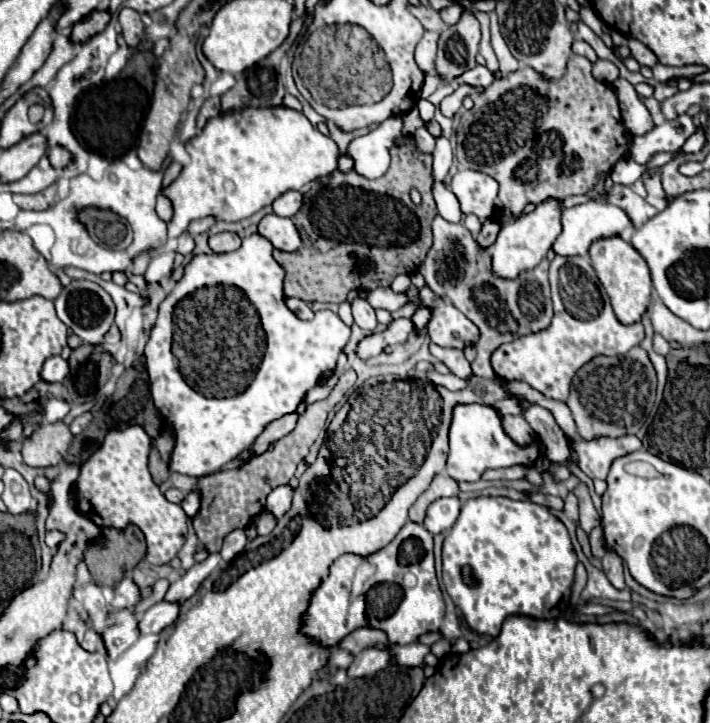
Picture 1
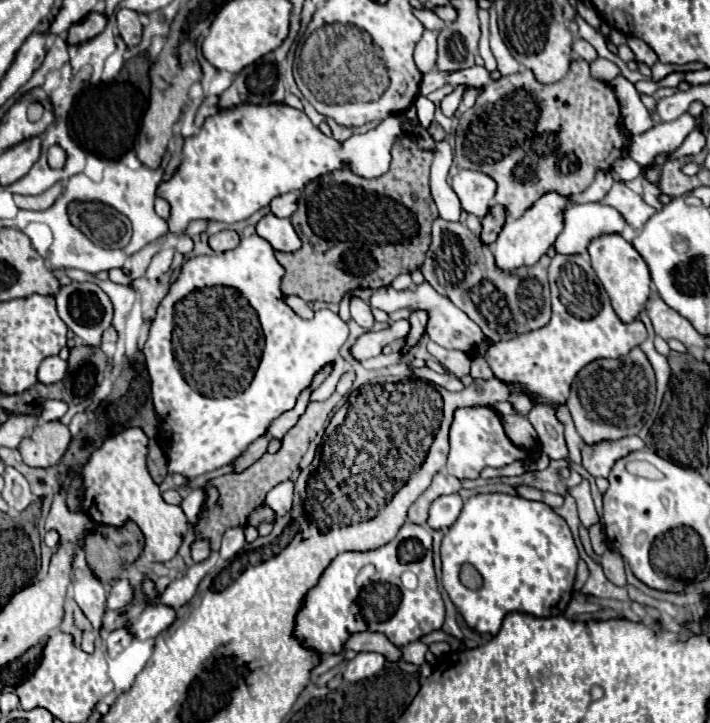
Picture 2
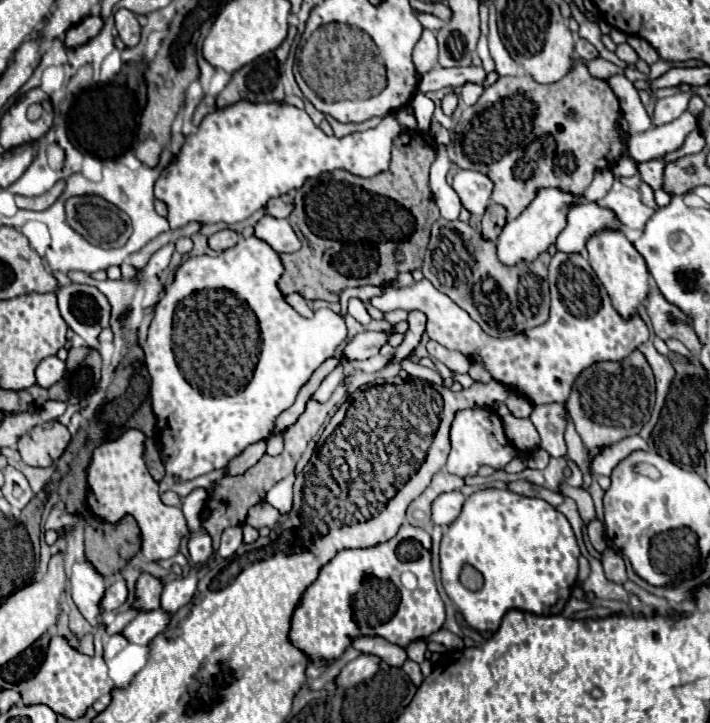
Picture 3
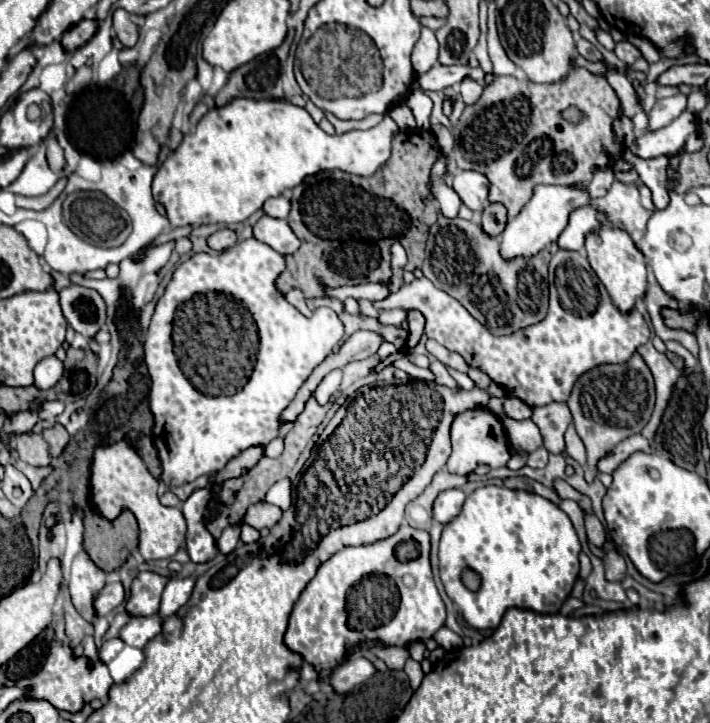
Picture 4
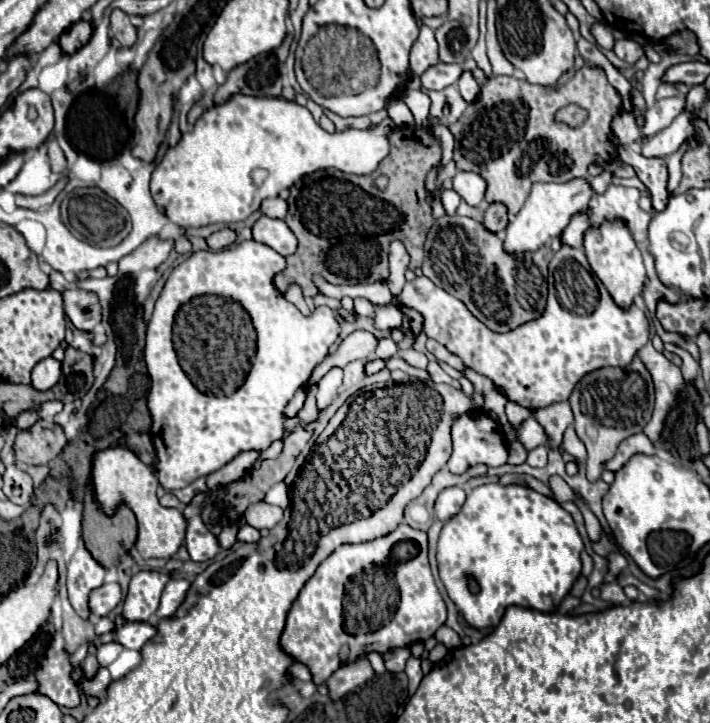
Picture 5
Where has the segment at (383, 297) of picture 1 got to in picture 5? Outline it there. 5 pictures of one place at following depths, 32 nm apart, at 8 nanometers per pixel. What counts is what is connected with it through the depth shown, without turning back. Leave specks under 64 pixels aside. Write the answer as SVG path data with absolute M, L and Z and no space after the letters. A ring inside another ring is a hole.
M562 246L552 262L550 262L550 276L548 276L548 306L542 318L522 324L520 328L508 332L508 334L496 334L488 330L480 320L476 320L470 310L454 296L450 296L446 290L434 286L432 280L426 276L414 278L412 282L406 282L400 294L392 296L392 300L386 306L406 306L414 308L424 316L424 334L428 338L434 338L442 346L446 346L450 352L458 354L464 364L484 376L488 376L500 392L530 410L544 408L554 402L568 400L574 384L588 372L604 366L628 366L634 354L650 340L650 324L644 312L636 306L630 306L628 310L622 310L616 306L608 290L602 286L602 282L592 272L586 254L582 248L568 248Z

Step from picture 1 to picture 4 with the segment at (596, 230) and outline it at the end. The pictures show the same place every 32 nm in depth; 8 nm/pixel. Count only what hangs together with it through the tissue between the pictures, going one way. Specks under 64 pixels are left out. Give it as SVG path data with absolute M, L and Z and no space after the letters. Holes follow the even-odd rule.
M592 204L580 206L574 212L570 212L568 226L560 234L558 246L568 248L568 250L578 250L578 252L584 250L586 236L602 226L602 220L598 216L600 216L600 212Z

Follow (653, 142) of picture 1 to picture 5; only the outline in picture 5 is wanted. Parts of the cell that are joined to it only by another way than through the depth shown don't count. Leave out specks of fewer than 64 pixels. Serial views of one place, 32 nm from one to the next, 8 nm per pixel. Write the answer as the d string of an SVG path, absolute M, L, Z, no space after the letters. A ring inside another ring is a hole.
M684 110L668 128L660 130L658 134L640 138L640 154L646 158L654 158L654 156L666 158L674 154L692 134L694 134L692 114Z

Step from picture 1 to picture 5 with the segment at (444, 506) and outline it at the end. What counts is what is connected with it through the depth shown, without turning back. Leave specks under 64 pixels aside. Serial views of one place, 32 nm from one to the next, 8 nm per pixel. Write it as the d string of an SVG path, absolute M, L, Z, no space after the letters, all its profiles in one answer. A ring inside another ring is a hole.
M458 486L456 488L446 488L436 498L436 506L434 506L436 518L442 520L442 522L450 520L452 516L456 516L460 512L464 500L466 500L466 492L462 488L458 488Z

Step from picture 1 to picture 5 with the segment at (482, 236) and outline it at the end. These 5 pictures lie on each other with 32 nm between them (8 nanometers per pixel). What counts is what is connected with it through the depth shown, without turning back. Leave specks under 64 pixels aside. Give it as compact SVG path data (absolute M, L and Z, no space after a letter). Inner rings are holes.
M490 204L484 212L484 218L482 218L484 226L490 230L490 232L502 232L508 224L508 216L506 216L506 206L504 204Z

